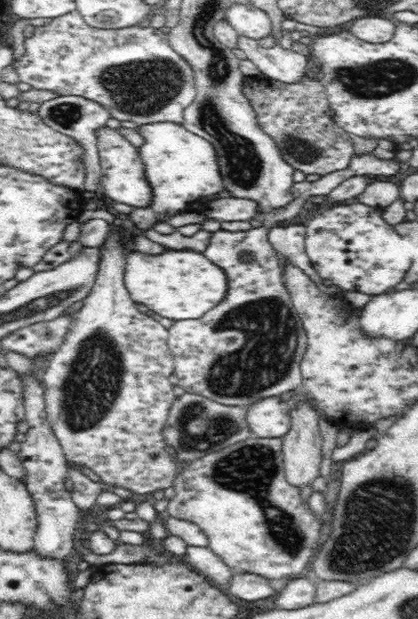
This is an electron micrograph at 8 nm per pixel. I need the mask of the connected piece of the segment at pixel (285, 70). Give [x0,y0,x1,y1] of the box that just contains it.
[237,38,308,85]

